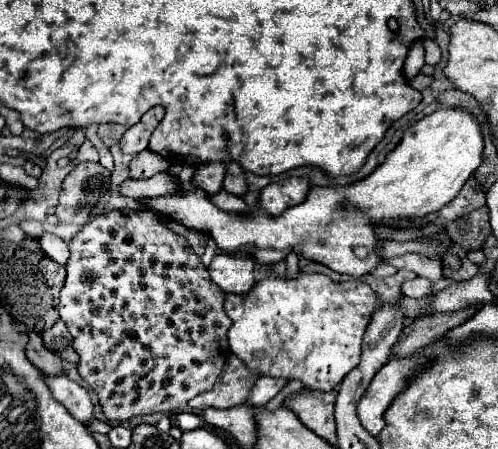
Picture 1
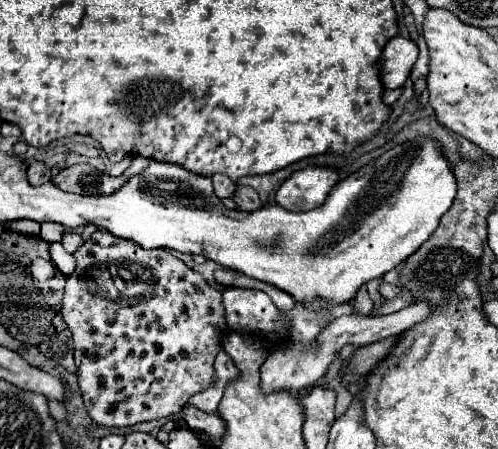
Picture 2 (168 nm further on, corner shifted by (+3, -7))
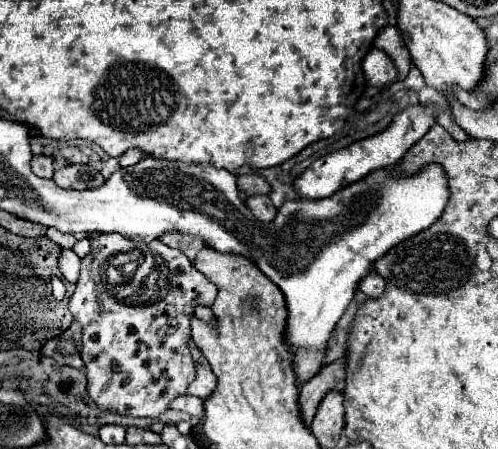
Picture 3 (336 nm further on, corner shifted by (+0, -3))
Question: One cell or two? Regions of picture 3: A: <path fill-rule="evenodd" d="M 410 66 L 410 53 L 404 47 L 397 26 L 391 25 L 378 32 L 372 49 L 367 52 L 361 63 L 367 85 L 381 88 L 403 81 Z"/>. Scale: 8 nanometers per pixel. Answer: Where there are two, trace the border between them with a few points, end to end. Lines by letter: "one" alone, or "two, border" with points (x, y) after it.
A: two, border (373, 47), (376, 46), (381, 49), (391, 59), (396, 69), (394, 79), (396, 81)

